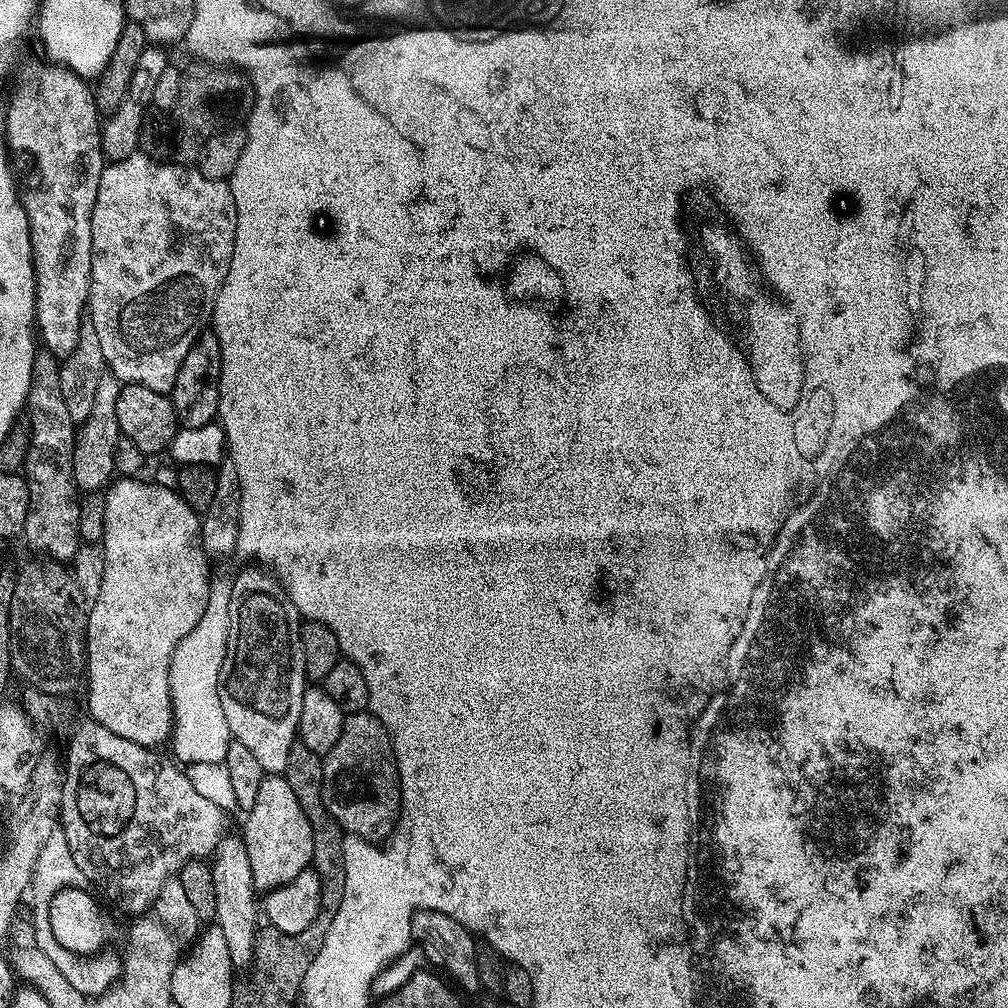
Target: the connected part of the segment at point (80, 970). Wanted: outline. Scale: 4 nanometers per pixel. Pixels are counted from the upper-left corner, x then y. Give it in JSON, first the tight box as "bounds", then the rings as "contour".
{"bounds":[28,836,122,998],"contour":[[[53,836],[46,840],[45,846],[38,854],[38,862],[35,863],[35,870],[29,884],[28,898],[29,901],[32,900],[32,928],[36,931],[35,947],[40,948],[42,954],[46,954],[50,962],[54,962],[54,966],[58,966],[62,978],[67,978],[82,995],[95,998],[117,987],[122,975],[121,959],[117,955],[115,957],[108,953],[108,950],[90,956],[79,956],[77,952],[66,950],[66,946],[62,946],[62,942],[54,938],[49,926],[49,904],[56,892],[66,887],[77,887],[82,879],[81,870],[69,854],[69,844],[62,836]]]}

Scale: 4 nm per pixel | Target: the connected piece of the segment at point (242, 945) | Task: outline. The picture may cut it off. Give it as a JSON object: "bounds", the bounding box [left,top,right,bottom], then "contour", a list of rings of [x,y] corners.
{"bounds":[210,838,258,969],"contour":[[[225,838],[220,841],[216,851],[210,857],[214,874],[214,898],[218,901],[215,927],[222,930],[226,937],[226,946],[230,946],[230,962],[233,969],[247,969],[252,962],[254,942],[258,931],[258,889],[254,874],[250,870],[250,858],[244,849],[243,839]]]}

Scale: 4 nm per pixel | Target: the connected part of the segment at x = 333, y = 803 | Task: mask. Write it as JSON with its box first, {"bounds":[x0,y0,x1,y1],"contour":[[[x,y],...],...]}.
{"bounds":[322,711,400,842],"contour":[[[371,711],[349,712],[345,715],[342,734],[338,734],[338,742],[322,758],[324,773],[322,774],[322,798],[326,802],[326,810],[344,829],[348,836],[357,836],[373,842],[387,841],[396,830],[396,820],[400,817],[400,775],[396,765],[396,755],[392,749],[392,739],[388,737],[386,726]]]}

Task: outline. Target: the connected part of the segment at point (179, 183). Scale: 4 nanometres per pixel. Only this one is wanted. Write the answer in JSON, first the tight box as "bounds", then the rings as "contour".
{"bounds":[87,151,236,393],"contour":[[[134,151],[126,158],[105,163],[102,178],[98,178],[98,198],[94,198],[92,211],[92,281],[88,295],[87,315],[92,329],[98,334],[98,343],[102,346],[102,358],[107,371],[124,384],[150,386],[150,390],[171,393],[174,378],[178,378],[178,366],[186,358],[186,350],[205,331],[212,318],[212,307],[216,304],[218,290],[226,278],[230,258],[234,254],[234,230],[236,229],[236,211],[234,194],[228,180],[211,180],[201,174],[199,167],[185,166],[175,162],[152,160],[142,151]]]}

